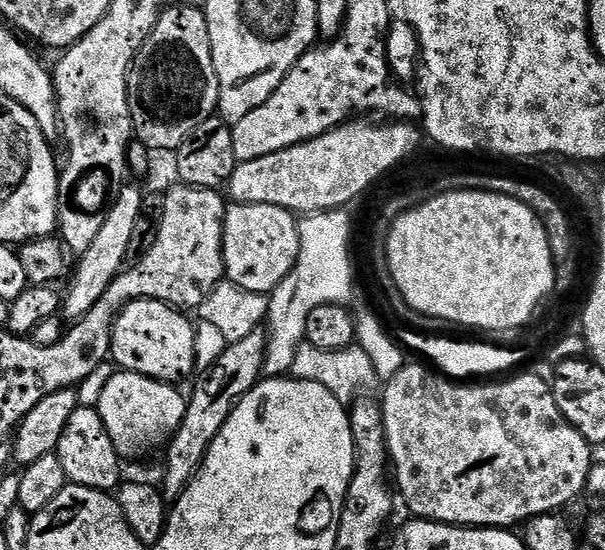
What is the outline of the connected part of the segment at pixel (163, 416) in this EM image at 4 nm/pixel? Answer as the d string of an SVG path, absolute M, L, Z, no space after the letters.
M114 371L107 386L103 386L96 410L103 418L103 426L107 426L107 434L111 434L118 456L129 461L168 445L183 422L187 403L186 393L181 393L179 389L177 384L165 384L143 374Z

